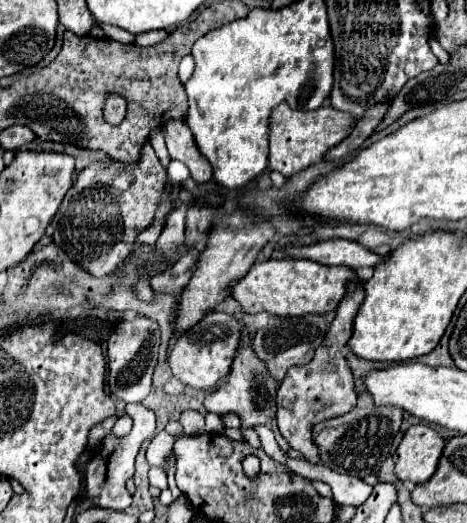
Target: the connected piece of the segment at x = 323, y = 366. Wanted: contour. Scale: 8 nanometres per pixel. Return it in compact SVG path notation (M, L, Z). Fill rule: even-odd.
M359 280L357 284L349 284L349 296L345 296L345 300L341 300L341 304L337 306L337 316L331 322L331 328L329 328L321 348L317 348L317 352L309 364L289 368L287 376L281 382L281 388L277 392L279 432L289 442L289 446L293 450L297 450L311 464L321 464L319 448L311 436L313 426L323 420L337 418L345 412L351 412L357 406L357 390L355 390L355 382L353 382L353 374L347 364L347 358L343 356L343 348L353 334L353 320L357 316L357 310L361 306L363 298L365 298L363 280Z

